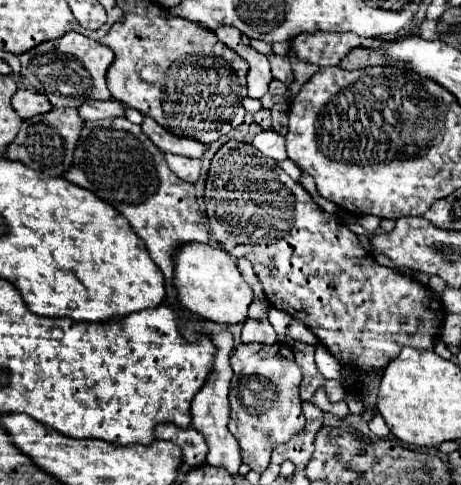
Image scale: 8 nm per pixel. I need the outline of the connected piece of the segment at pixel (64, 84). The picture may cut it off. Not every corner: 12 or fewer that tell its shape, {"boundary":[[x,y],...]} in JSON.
{"boundary":[[78,32],[18,58],[54,108],[112,98],[114,52]]}

